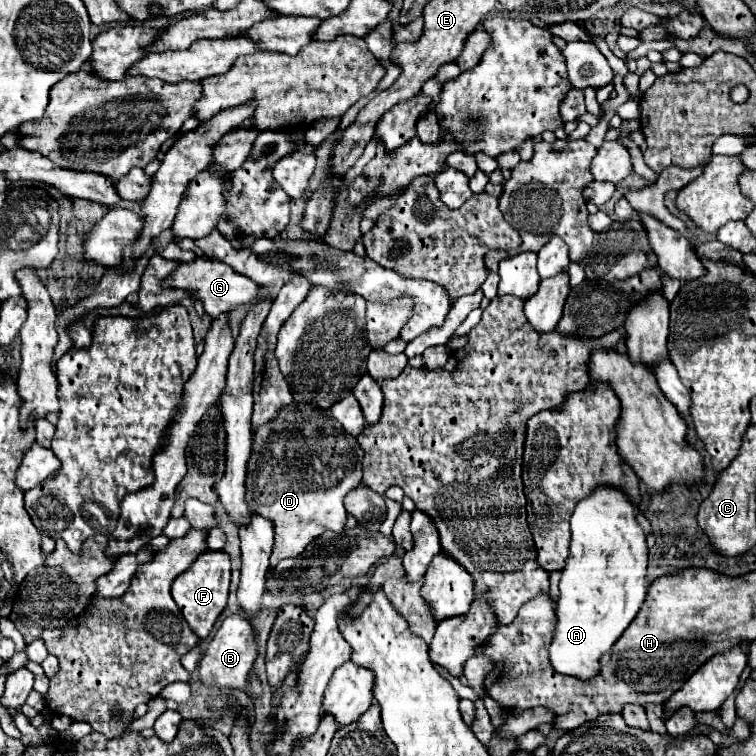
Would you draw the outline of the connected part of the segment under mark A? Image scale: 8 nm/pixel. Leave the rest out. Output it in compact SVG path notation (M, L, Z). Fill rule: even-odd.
M597 489L571 515L571 547L561 573L557 625L549 663L561 675L589 681L599 675L599 659L635 619L647 595L647 537L635 521L637 509L617 489Z

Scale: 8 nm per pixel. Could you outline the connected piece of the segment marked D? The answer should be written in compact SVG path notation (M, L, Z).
M309 403L283 405L279 415L255 429L247 463L245 501L251 513L263 515L275 527L273 563L297 557L327 529L339 533L345 527L345 495L361 483L363 451L329 409Z

